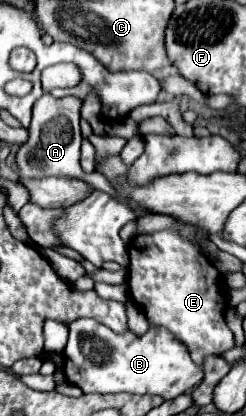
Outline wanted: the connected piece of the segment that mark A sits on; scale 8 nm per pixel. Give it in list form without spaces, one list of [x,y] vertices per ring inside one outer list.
[[[44,94],[40,100],[36,100],[32,108],[32,122],[28,128],[28,140],[18,148],[16,152],[16,166],[20,178],[44,178],[44,176],[66,176],[66,178],[78,178],[90,182],[94,188],[100,188],[112,198],[118,199],[115,188],[102,176],[88,176],[80,168],[80,106],[82,100],[74,96],[66,98],[54,98],[50,94]]]

